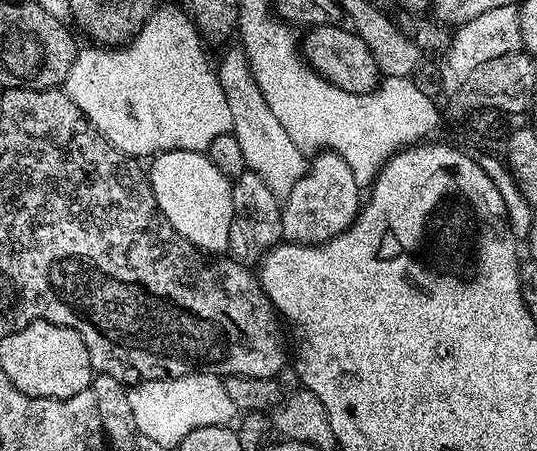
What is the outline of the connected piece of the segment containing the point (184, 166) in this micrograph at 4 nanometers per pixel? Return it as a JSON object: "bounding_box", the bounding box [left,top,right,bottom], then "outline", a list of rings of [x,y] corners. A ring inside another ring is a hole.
{"bounding_box":[147,151,235,255],"outline":[[[167,151],[166,153],[158,152],[157,157],[153,161],[153,166],[148,166],[147,172],[149,174],[149,182],[153,188],[153,194],[155,195],[155,203],[159,207],[161,213],[167,219],[167,223],[171,223],[171,227],[175,227],[175,231],[179,235],[183,235],[183,239],[187,239],[192,245],[197,246],[198,249],[204,251],[209,255],[221,255],[226,252],[225,249],[229,245],[229,232],[233,229],[233,217],[235,221],[235,210],[233,208],[233,187],[230,178],[223,175],[223,171],[219,171],[219,167],[215,167],[215,163],[211,163],[211,159],[204,152],[196,153],[195,151]]]}

